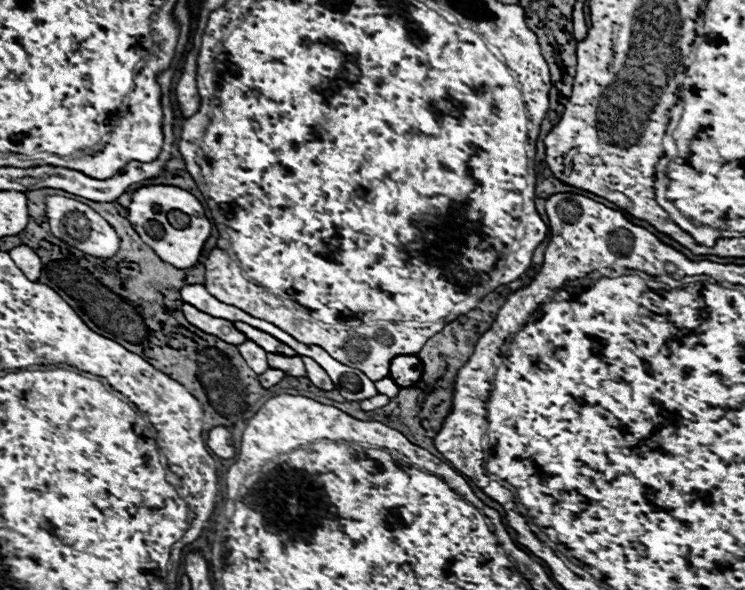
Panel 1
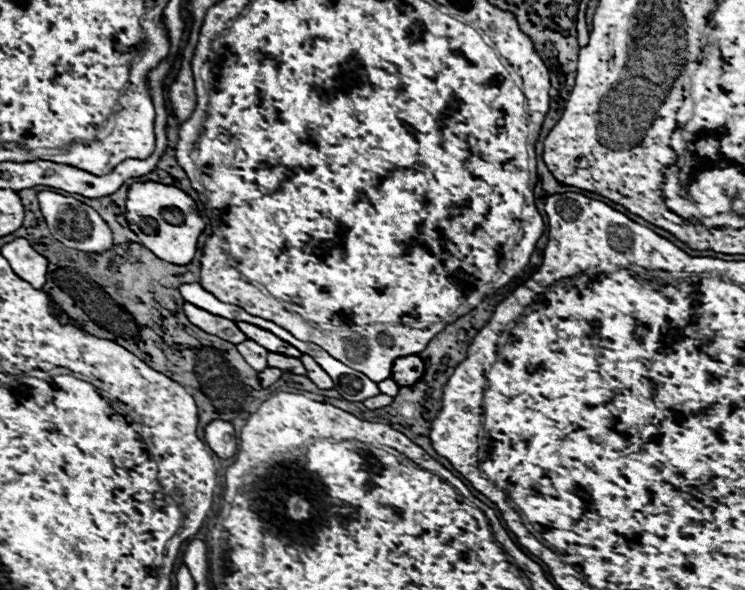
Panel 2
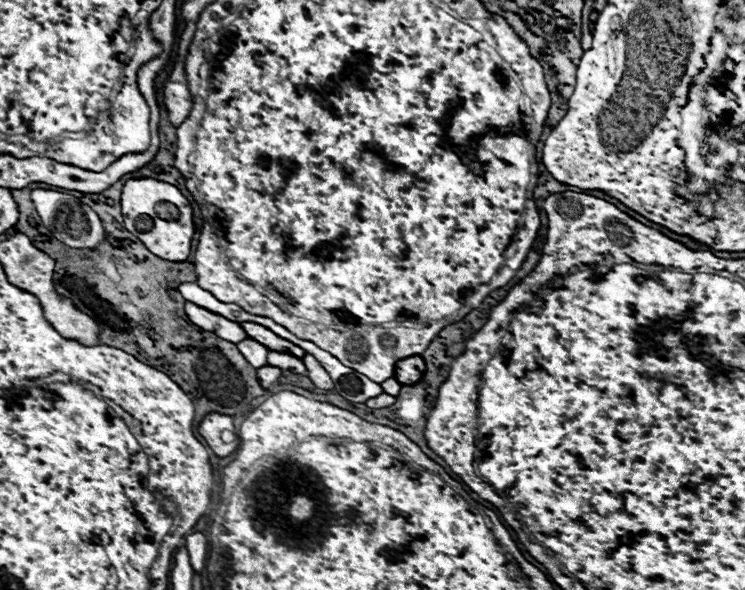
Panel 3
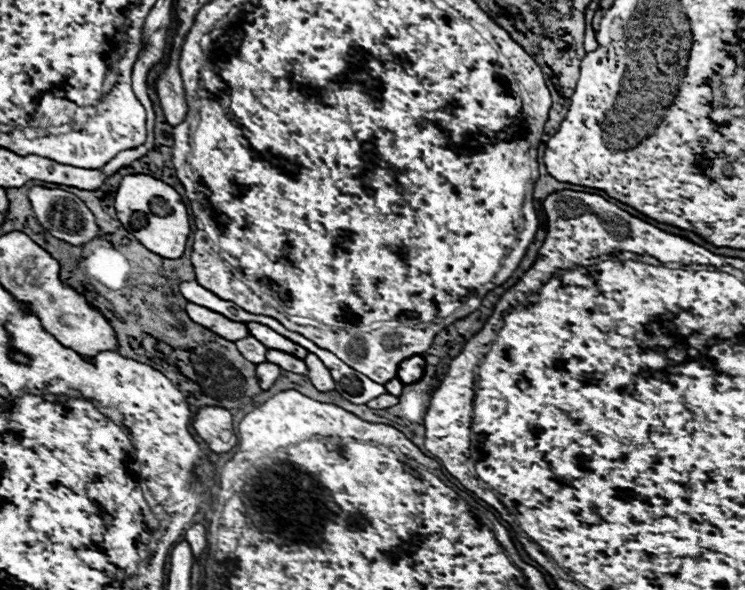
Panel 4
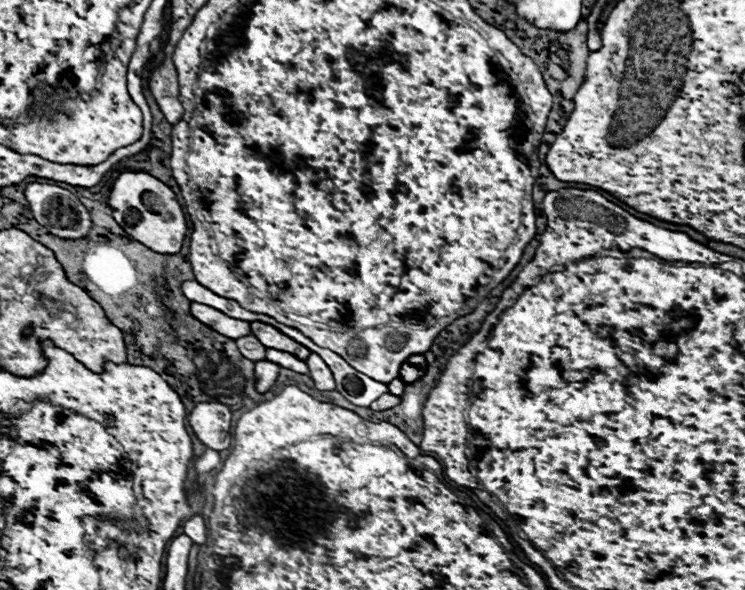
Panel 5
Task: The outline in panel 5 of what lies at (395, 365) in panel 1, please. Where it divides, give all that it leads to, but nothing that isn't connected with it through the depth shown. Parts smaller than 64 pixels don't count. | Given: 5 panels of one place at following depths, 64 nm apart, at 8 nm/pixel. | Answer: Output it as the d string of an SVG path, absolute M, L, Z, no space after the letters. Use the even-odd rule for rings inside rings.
M414 354L412 358L408 358L408 362L404 362L404 366L400 368L400 380L404 380L406 384L416 382L424 376L426 370L426 360L422 354Z

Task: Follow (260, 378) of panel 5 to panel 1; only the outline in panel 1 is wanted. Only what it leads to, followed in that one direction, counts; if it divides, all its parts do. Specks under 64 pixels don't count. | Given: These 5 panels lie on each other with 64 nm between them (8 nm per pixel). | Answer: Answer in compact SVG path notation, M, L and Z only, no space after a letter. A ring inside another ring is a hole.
M270 368L270 370L266 370L264 374L260 374L260 384L262 384L264 388L270 388L270 386L278 384L284 376L286 376L286 374L282 374L282 370L274 370L274 368Z

